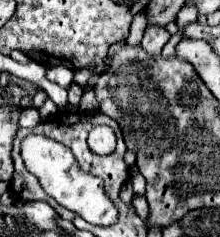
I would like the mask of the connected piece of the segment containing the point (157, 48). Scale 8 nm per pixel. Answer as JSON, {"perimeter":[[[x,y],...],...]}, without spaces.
{"perimeter":[[[149,25],[145,29],[145,35],[143,35],[143,41],[141,41],[141,47],[149,53],[149,55],[159,55],[163,45],[169,41],[169,31],[163,29],[163,27],[155,27],[155,25]]]}

